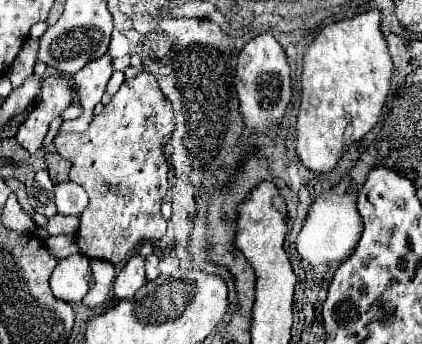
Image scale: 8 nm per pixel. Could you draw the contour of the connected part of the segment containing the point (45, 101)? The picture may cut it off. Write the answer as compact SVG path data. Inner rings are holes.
M47 76L41 86L41 102L29 114L27 122L17 132L17 142L35 154L45 148L49 124L73 102L73 84L65 76Z

